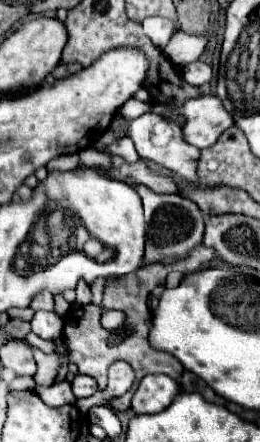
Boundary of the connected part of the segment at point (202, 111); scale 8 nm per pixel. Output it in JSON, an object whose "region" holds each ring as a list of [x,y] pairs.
{"region":[[[216,96],[188,98],[188,102],[182,102],[180,106],[167,106],[158,103],[151,104],[131,98],[124,104],[124,106],[122,106],[122,108],[120,108],[120,114],[128,116],[130,119],[133,119],[134,116],[141,116],[147,112],[160,114],[160,116],[164,116],[164,118],[170,116],[170,114],[178,114],[178,116],[182,116],[182,118],[184,118],[184,124],[182,124],[182,136],[184,136],[184,140],[188,140],[188,142],[190,142],[192,146],[196,146],[196,148],[208,148],[208,146],[212,146],[212,144],[218,140],[218,136],[220,136],[226,128],[234,126],[232,116],[224,110],[222,102],[220,102]]]}

